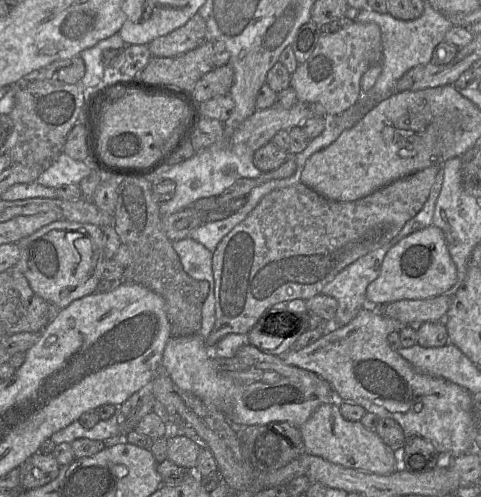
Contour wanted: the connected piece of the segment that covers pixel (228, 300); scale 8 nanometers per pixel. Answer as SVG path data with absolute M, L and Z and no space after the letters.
M431 166L417 171L350 202L328 200L301 182L265 195L213 251L215 324L205 340L207 347L213 349L229 334L248 334L259 319L277 303L295 299L306 301L320 294L323 287L345 267L388 243L422 209L439 167L441 166Z

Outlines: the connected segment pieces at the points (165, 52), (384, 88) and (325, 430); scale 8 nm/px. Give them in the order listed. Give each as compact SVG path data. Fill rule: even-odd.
M196 13L183 26L155 38L147 46L152 57L174 57L193 50L206 41L206 23Z
M425 2L421 16L413 20L400 20L389 13L377 13L370 8L365 8L360 10L352 21L359 23L373 22L380 27L383 47L382 72L373 87L367 92L362 92L361 97L354 105L341 114L326 116L326 126L323 132L317 137L310 139L302 152L290 155L294 158L298 169L303 169L305 162L312 154L329 146L338 138L341 132L351 128L378 102L393 94L397 81L407 71L416 66L429 63L435 47L444 42L447 31L454 26L453 21L433 9L427 2Z
M339 401L319 406L299 429L304 452L310 455L345 468L379 475L389 475L400 469L400 453L387 446L375 431L368 430L360 422L346 420L340 413Z

